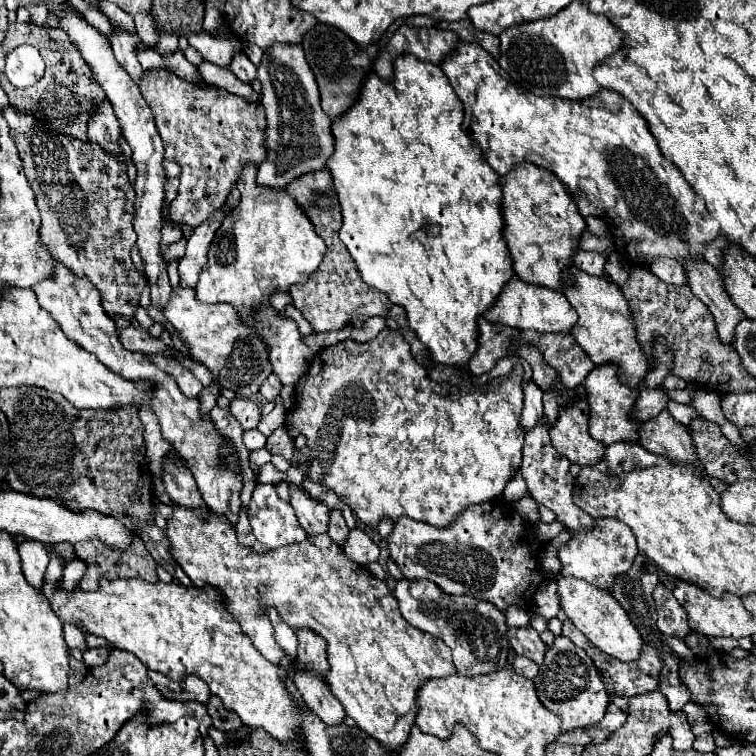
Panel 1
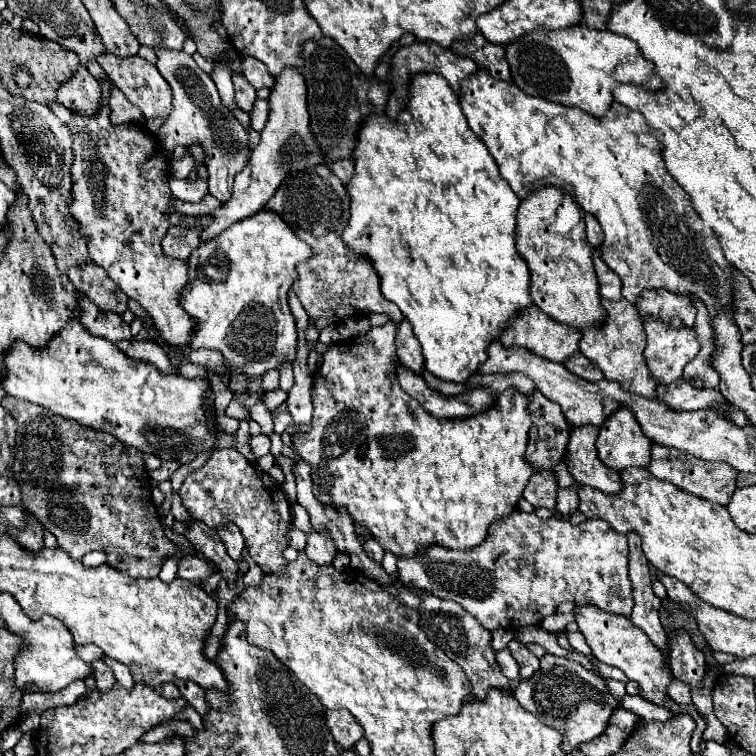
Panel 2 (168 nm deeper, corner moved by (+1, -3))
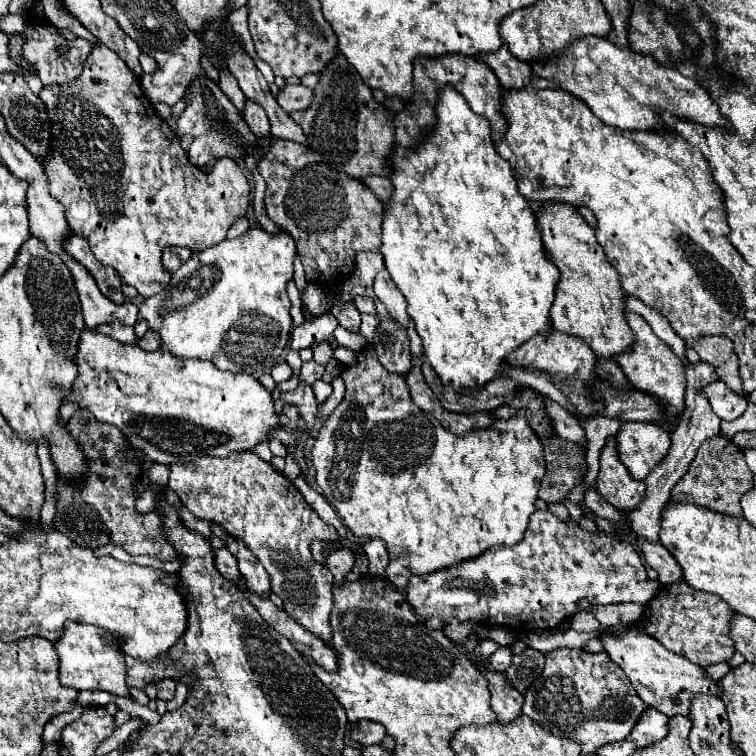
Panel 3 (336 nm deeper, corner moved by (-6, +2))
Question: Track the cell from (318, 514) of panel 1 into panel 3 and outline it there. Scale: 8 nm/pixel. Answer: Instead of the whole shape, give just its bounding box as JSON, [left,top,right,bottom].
[323,547,355,585]

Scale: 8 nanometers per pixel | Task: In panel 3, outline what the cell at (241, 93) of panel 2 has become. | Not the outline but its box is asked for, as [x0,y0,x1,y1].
[243,99,269,135]

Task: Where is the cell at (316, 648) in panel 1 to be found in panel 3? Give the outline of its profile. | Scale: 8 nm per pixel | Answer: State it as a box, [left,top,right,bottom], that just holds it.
[351,719,385,747]

